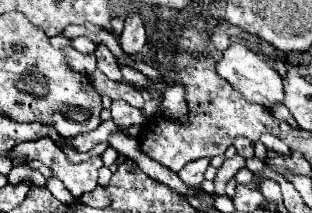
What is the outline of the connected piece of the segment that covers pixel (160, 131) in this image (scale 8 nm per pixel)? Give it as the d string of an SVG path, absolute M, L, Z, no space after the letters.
M194 17L186 21L182 31L172 31L170 37L176 49L172 83L182 85L186 91L188 123L184 125L174 119L150 119L148 125L144 125L146 131L140 131L138 137L140 151L172 171L180 171L186 163L200 157L222 155L238 135L258 141L262 133L270 133L274 127L280 127L266 107L244 101L240 93L236 93L236 89L232 89L232 85L216 73L216 61L220 61L222 51L210 51L210 37L206 35L206 23Z

